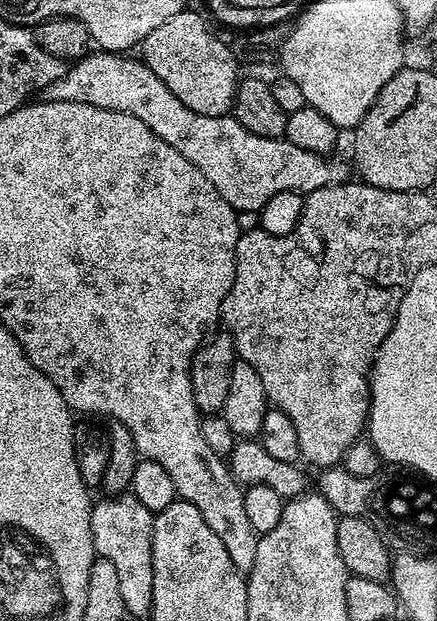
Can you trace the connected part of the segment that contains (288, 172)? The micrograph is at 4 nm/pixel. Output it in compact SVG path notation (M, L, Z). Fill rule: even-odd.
M90 51L80 61L72 62L64 75L47 86L43 97L46 101L91 103L91 107L135 115L135 119L147 123L159 139L171 143L183 159L191 159L191 163L207 175L211 187L227 199L232 209L242 214L256 214L265 206L267 199L271 199L271 195L279 195L279 191L304 195L319 187L340 185L347 177L344 167L337 161L328 161L331 160L328 156L304 150L286 139L255 135L232 115L199 115L191 111L191 107L183 107L183 103L167 91L167 83L163 83L151 67L133 55Z

